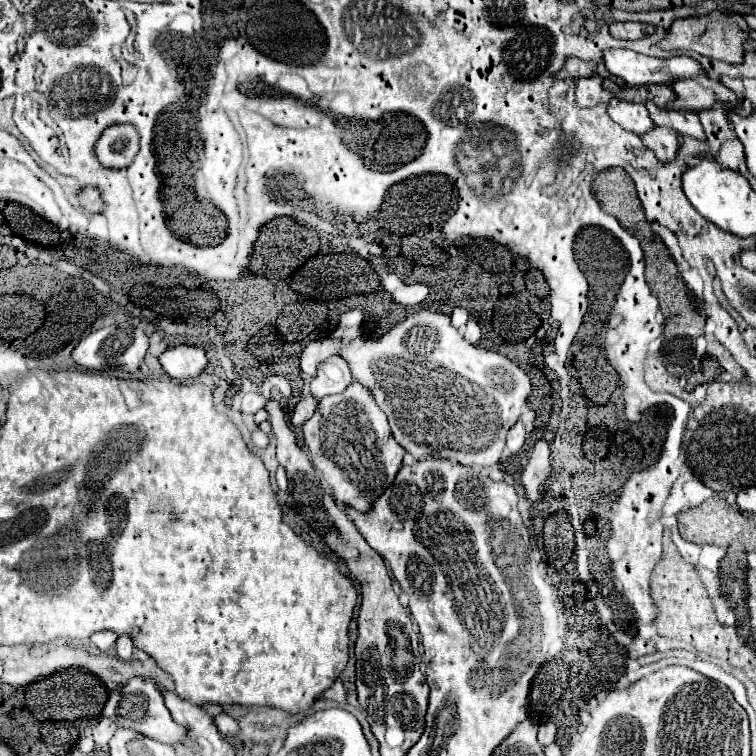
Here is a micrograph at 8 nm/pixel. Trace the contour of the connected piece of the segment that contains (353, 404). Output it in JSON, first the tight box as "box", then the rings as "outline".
{"box":[301,384,405,512],"outline":[[[351,384],[341,394],[325,396],[315,414],[301,428],[313,466],[323,474],[339,504],[349,504],[367,512],[393,482],[405,450],[391,438],[387,416],[377,408],[373,396],[359,384]]]}

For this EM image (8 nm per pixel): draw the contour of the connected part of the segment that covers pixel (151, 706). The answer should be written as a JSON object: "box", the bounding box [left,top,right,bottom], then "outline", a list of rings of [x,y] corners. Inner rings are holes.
{"box":[117,676,185,744],"outline":[[[139,676],[133,678],[129,684],[125,684],[121,688],[121,702],[117,706],[117,724],[123,728],[131,728],[135,732],[141,732],[143,736],[149,736],[153,740],[165,742],[165,744],[179,744],[185,740],[185,728],[177,726],[163,702],[163,692],[161,686],[157,684],[155,678],[149,676]],[[155,710],[163,710],[163,712],[155,712]]]}

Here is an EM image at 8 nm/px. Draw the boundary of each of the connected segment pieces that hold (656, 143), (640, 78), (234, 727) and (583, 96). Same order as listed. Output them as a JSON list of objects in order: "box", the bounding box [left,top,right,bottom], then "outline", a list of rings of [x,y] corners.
[{"box":[643,128,679,162],"outline":[[[653,128],[643,136],[643,144],[655,152],[655,158],[661,162],[675,160],[679,152],[679,140],[677,134],[671,128]]]},{"box":[603,50,705,86],"outline":[[[607,50],[603,56],[607,70],[613,76],[623,78],[629,86],[671,86],[677,78],[693,78],[705,74],[705,68],[689,56],[675,56],[669,60],[643,56],[633,50]]]},{"box":[214,714,239,737],"outline":[[[219,714],[217,718],[214,718],[214,722],[224,737],[235,736],[239,731],[237,721],[233,720],[231,716],[227,716],[227,714]]]},{"box":[575,76,613,108],"outline":[[[591,76],[591,78],[577,80],[575,98],[577,98],[577,104],[581,108],[593,108],[597,104],[609,104],[613,94],[603,88],[603,78],[601,76]]]}]

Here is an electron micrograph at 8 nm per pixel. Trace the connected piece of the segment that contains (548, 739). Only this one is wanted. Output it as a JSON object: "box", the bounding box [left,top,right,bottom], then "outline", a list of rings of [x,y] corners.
{"box":[537,722,557,746],"outline":[[[546,722],[545,724],[540,725],[540,729],[537,735],[538,742],[547,746],[552,743],[552,734],[553,742],[556,739],[557,727],[552,722]]]}

